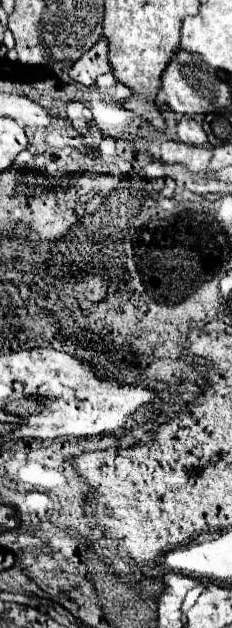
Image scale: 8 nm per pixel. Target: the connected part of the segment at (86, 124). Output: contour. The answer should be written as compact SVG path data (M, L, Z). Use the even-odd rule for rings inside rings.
M79 101L67 103L65 115L71 119L71 123L75 123L75 127L79 129L79 133L81 133L83 137L87 137L87 139L85 139L85 145L87 145L89 149L93 149L93 145L103 139L103 135L101 135L99 131L93 131L95 127L91 125L91 121L93 121L91 111L89 111L83 103L79 103Z

